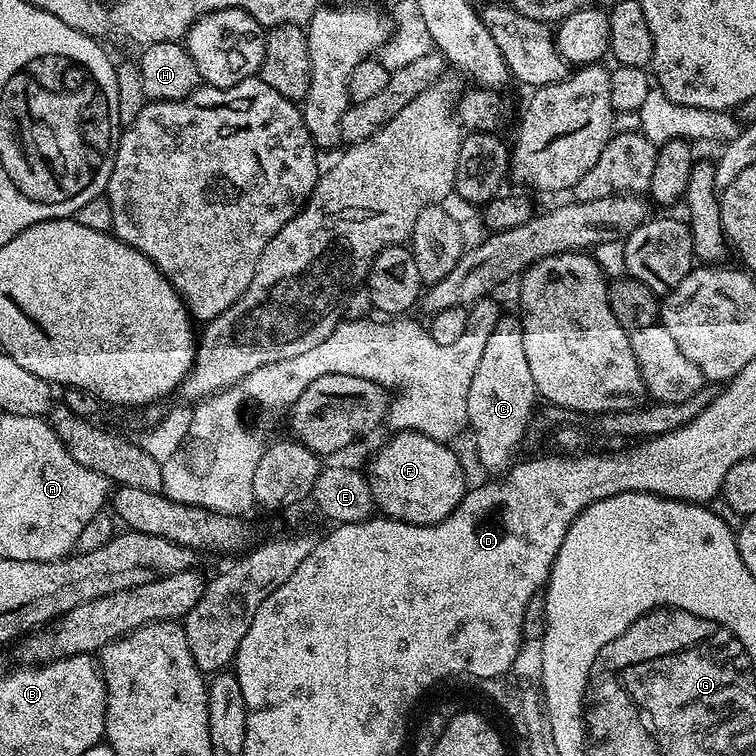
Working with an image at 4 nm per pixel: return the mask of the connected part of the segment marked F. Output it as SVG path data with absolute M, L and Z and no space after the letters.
M398 432L389 435L389 437L389 440L373 454L372 461L368 464L368 470L366 469L367 482L375 500L375 507L379 511L384 511L381 513L389 520L401 520L407 524L437 524L438 522L442 522L460 505L460 499L464 497L466 491L466 485L464 485L464 468L460 465L460 460L456 457L455 450L452 449L452 446L445 443L445 441L426 438L417 432Z

